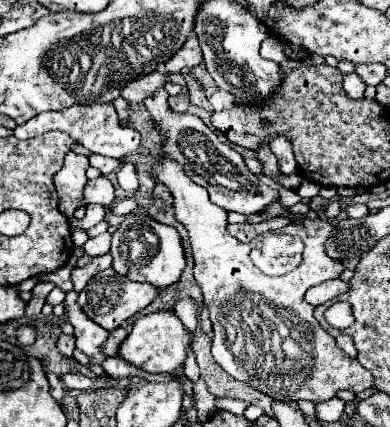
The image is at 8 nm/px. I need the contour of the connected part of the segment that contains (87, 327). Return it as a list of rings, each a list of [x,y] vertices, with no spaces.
[[[69,291],[65,297],[65,307],[69,311],[69,321],[75,327],[75,339],[77,339],[77,349],[81,349],[91,363],[89,365],[103,365],[103,341],[107,341],[109,333],[105,329],[99,329],[95,321],[87,319],[81,309],[77,307],[77,291]]]

